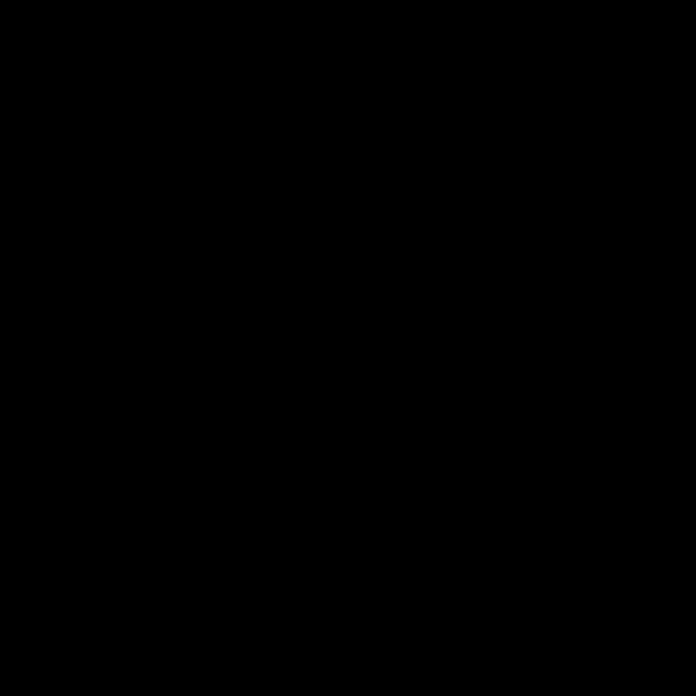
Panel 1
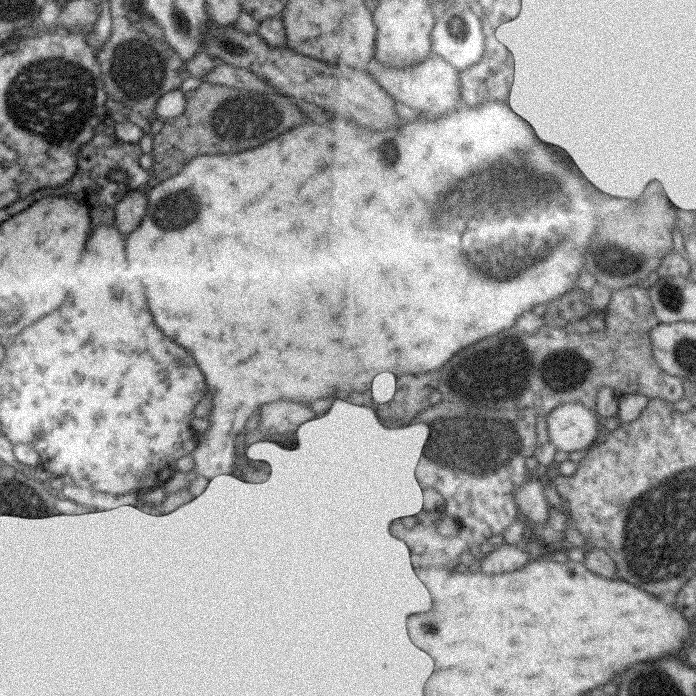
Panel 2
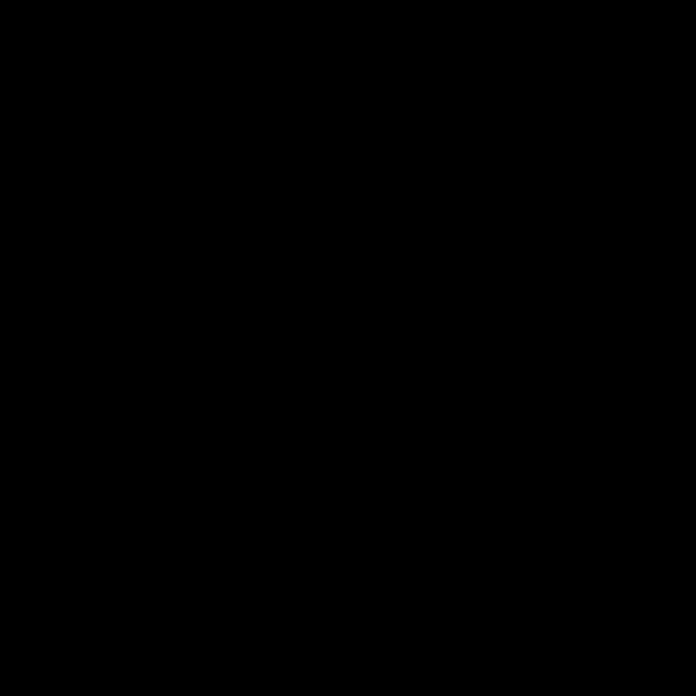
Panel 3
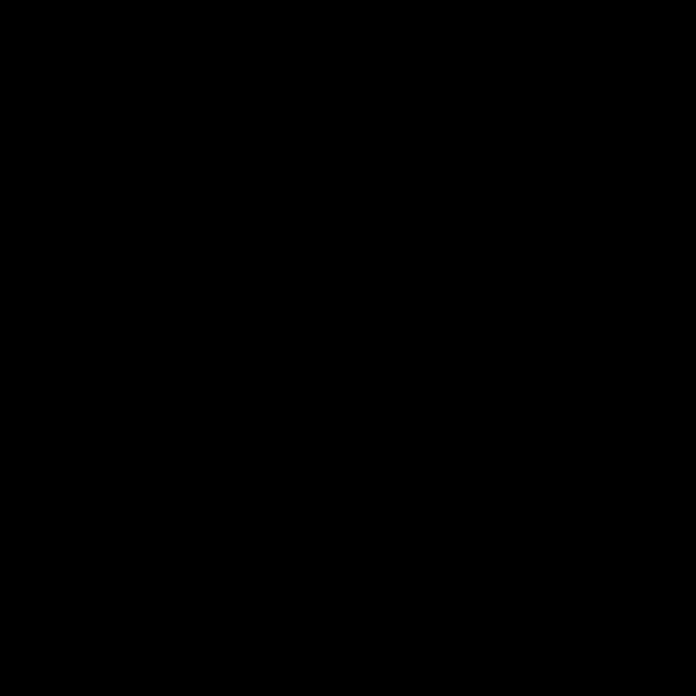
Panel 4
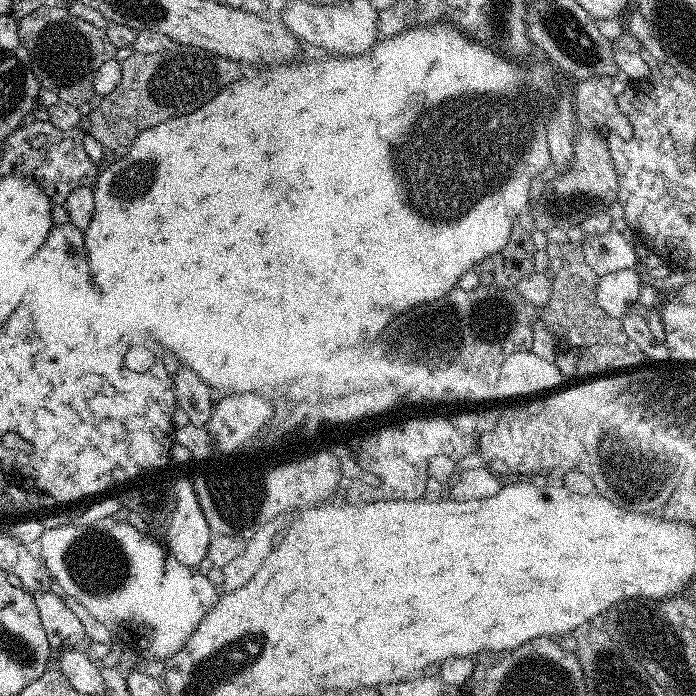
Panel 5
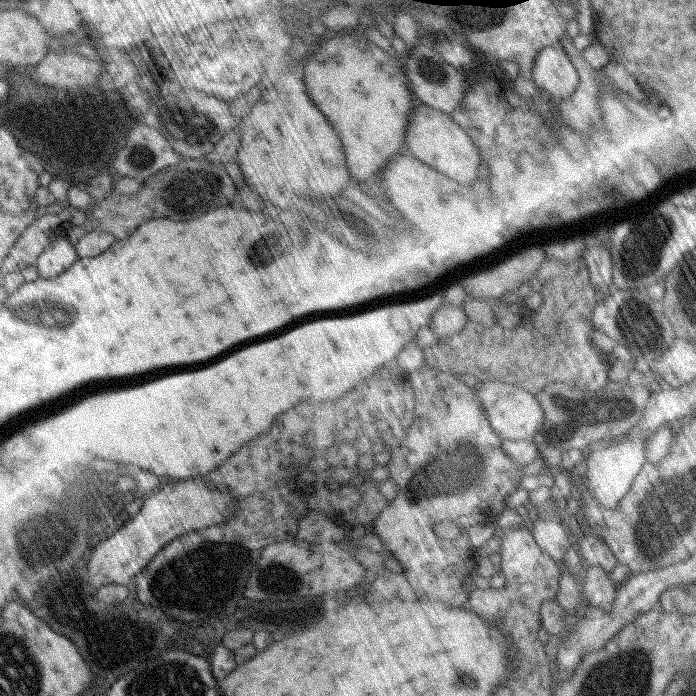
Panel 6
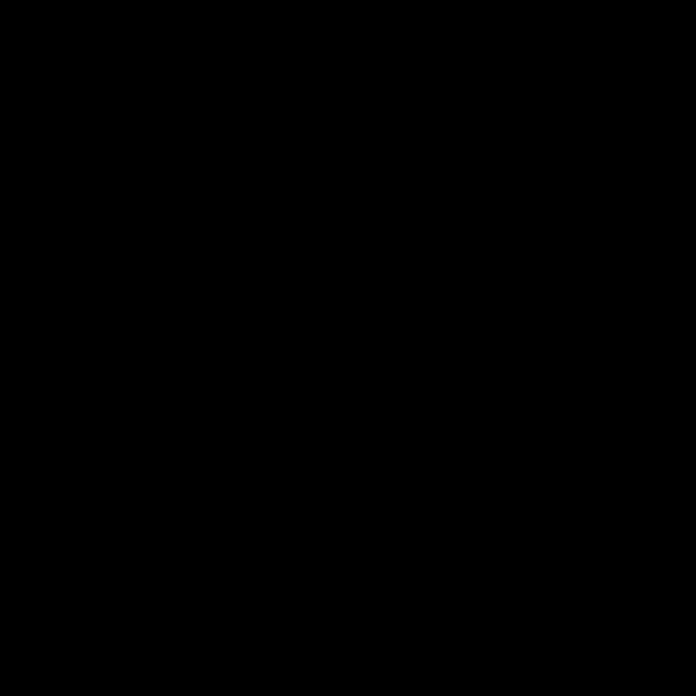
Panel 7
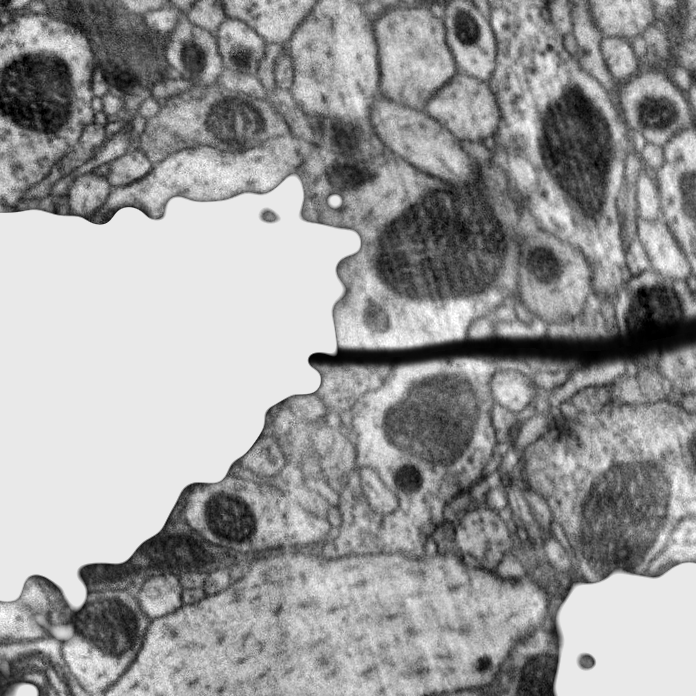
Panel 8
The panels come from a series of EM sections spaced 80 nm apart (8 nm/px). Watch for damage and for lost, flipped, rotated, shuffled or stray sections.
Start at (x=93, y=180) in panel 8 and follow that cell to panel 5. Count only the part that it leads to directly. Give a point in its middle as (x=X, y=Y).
(x=49, y=374)

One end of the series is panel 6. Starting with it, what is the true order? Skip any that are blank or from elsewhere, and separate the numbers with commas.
6, 8, 2, 5

